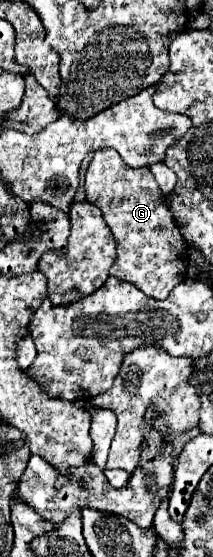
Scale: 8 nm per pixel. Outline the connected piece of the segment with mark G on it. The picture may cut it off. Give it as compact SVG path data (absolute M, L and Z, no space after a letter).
M112 149L94 153L86 179L86 199L100 207L116 243L118 259L110 269L112 277L136 285L152 299L166 299L168 293L186 279L188 245L182 239L160 191L148 169L132 169Z

